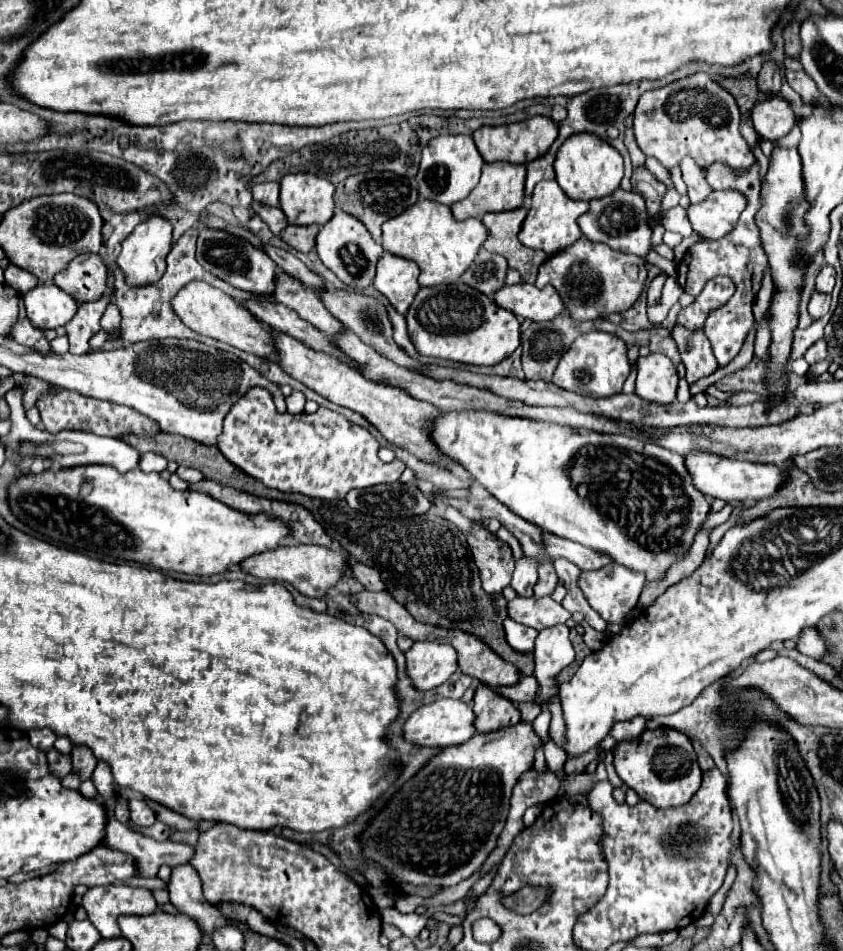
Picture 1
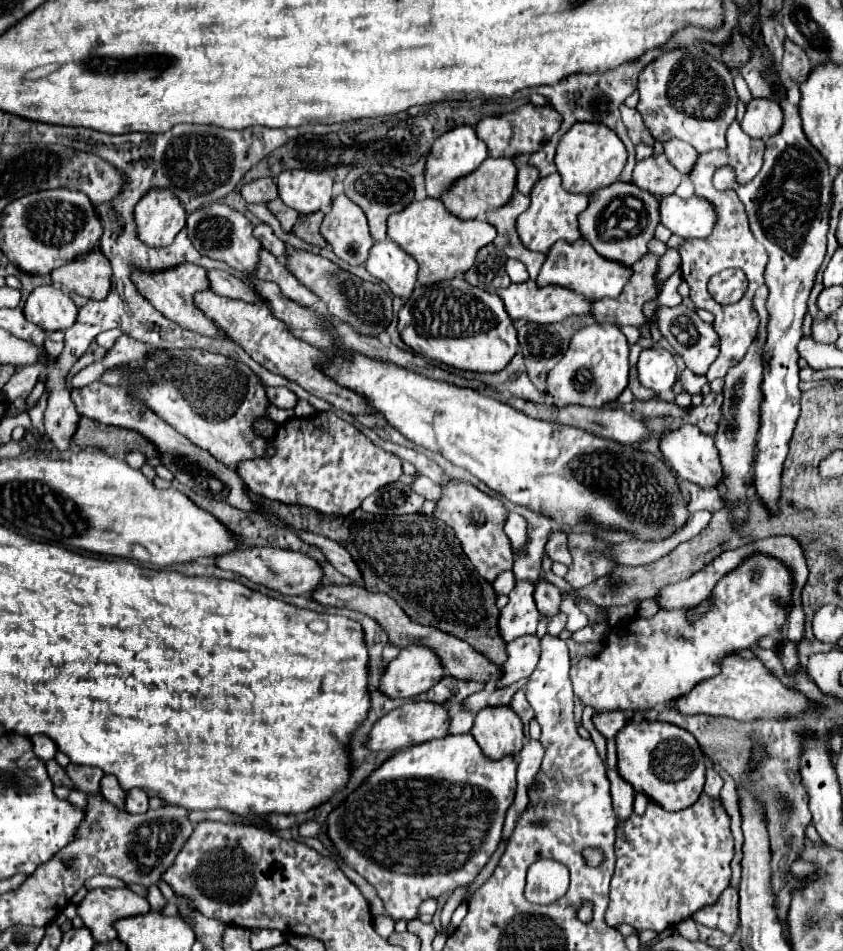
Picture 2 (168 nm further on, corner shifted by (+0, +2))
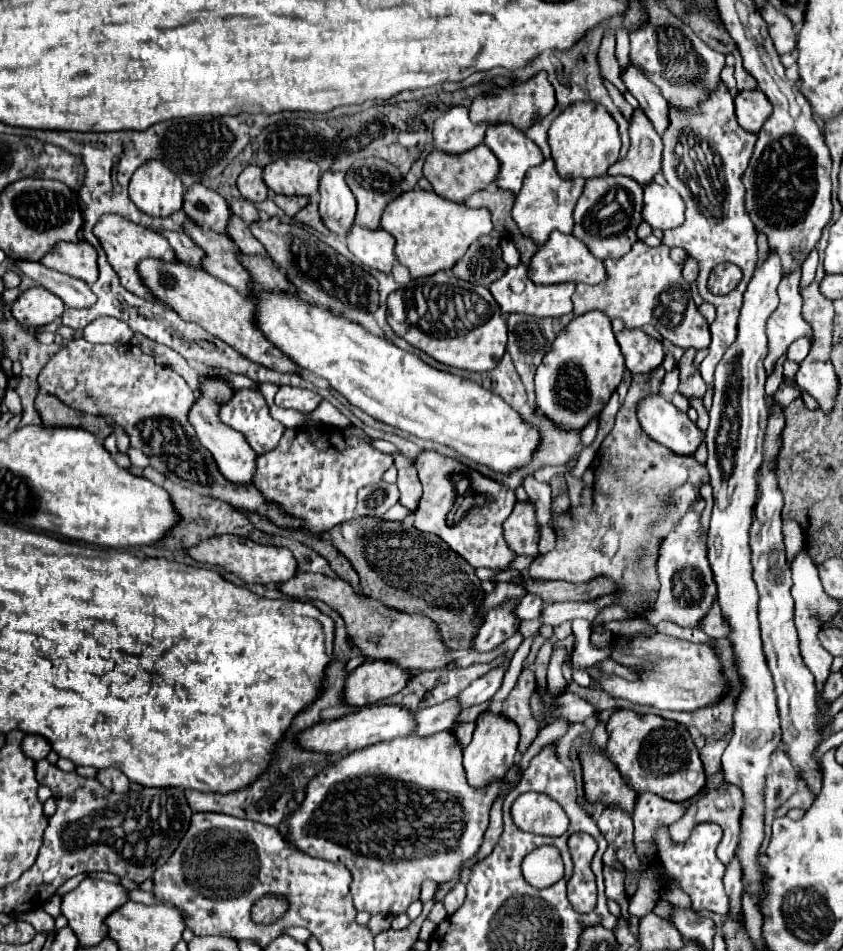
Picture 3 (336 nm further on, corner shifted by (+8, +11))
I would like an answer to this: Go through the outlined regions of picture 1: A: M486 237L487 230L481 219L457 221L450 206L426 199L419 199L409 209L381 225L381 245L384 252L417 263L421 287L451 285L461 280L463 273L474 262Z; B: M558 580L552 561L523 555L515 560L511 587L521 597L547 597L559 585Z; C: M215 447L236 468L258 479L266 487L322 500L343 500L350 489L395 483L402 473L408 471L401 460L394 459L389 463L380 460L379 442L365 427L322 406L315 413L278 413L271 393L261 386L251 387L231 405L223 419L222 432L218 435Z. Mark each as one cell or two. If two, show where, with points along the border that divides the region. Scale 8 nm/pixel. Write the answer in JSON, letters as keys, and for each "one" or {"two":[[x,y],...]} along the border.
{"A":"one","B":{"two":[[544,560],[538,566],[538,577],[532,588],[533,595]]},"C":"one"}

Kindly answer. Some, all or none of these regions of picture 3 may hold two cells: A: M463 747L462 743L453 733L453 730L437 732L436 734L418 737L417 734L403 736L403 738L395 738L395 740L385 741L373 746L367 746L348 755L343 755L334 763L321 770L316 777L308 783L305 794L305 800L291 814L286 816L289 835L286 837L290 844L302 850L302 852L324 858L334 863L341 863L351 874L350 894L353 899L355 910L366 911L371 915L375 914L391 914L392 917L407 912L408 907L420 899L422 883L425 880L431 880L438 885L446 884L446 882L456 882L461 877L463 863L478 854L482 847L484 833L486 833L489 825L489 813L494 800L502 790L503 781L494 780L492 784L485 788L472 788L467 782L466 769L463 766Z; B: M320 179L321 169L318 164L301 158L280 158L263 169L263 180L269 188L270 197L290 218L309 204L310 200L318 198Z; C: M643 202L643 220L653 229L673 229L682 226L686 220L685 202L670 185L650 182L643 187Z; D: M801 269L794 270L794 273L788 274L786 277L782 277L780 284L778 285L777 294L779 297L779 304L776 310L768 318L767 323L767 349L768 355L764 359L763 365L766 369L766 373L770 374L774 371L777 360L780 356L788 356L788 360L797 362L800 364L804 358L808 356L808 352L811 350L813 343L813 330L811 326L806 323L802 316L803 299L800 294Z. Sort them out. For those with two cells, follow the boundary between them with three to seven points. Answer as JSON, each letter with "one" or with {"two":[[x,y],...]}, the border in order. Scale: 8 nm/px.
{"A":"one","B":{"two":[[270,193],[301,195],[310,199]]},"C":"one","D":{"two":[[811,344],[806,337],[799,337],[786,351]]}}

